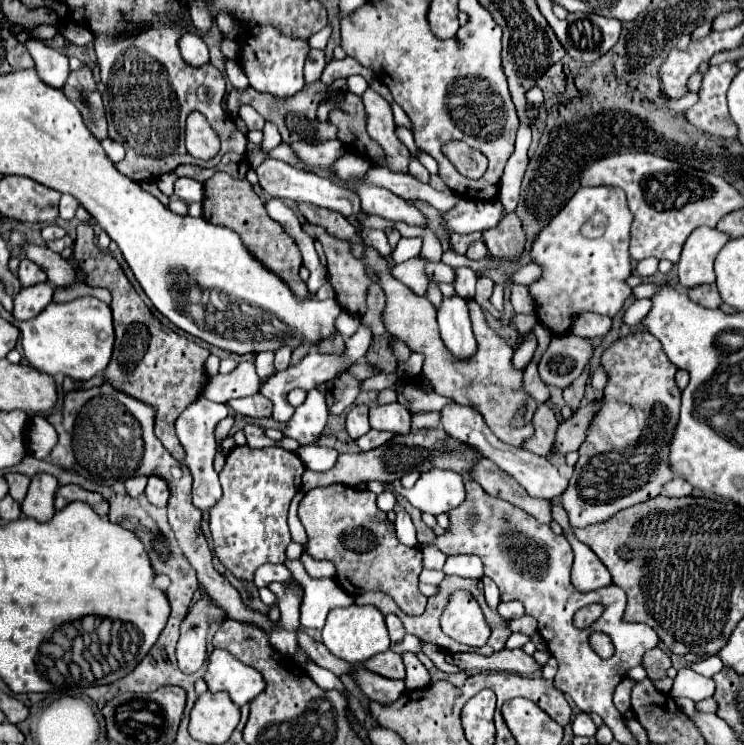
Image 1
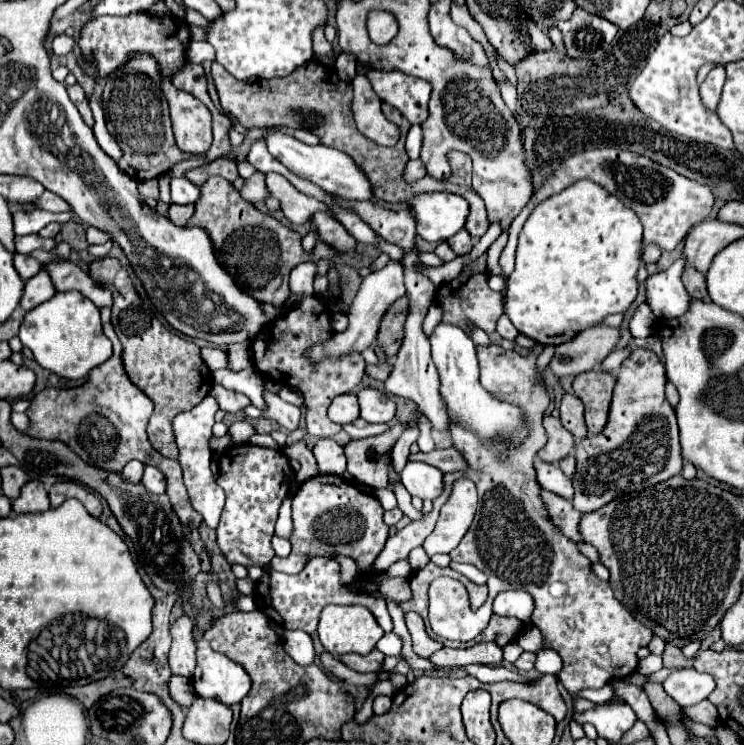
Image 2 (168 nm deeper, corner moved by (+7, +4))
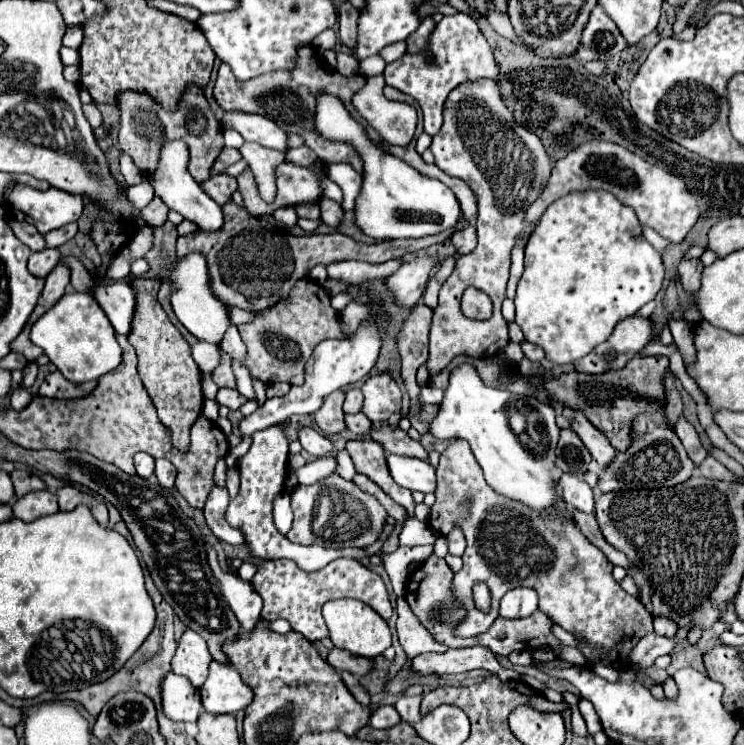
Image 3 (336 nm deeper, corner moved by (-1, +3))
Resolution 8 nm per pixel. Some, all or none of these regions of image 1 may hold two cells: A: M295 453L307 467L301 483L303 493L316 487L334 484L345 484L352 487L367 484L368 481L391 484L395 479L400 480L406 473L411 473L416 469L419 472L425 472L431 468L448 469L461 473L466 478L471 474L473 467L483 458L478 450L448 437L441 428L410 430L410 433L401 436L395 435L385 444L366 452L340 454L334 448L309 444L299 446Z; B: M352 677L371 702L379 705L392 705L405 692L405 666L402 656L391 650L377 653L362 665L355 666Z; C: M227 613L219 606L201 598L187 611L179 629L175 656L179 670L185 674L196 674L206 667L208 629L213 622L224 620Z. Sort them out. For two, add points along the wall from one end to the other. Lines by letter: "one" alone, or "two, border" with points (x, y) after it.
A: two, border (341, 454), (335, 464), (327, 470), (317, 471), (307, 468)
B: two, border (361, 665), (388, 678), (404, 680)
C: one

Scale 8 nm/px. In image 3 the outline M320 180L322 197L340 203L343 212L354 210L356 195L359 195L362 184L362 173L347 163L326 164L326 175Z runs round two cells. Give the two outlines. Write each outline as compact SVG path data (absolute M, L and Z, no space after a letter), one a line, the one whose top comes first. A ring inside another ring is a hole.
M333 163L326 164L326 176L338 184L343 193L340 203L343 212L354 210L356 195L359 195L362 184L362 173L358 173L347 163Z
M326 175L321 177L320 180L322 182L322 197L330 198L330 200L335 200L335 202L342 203L343 193L340 190L339 185L332 182Z

